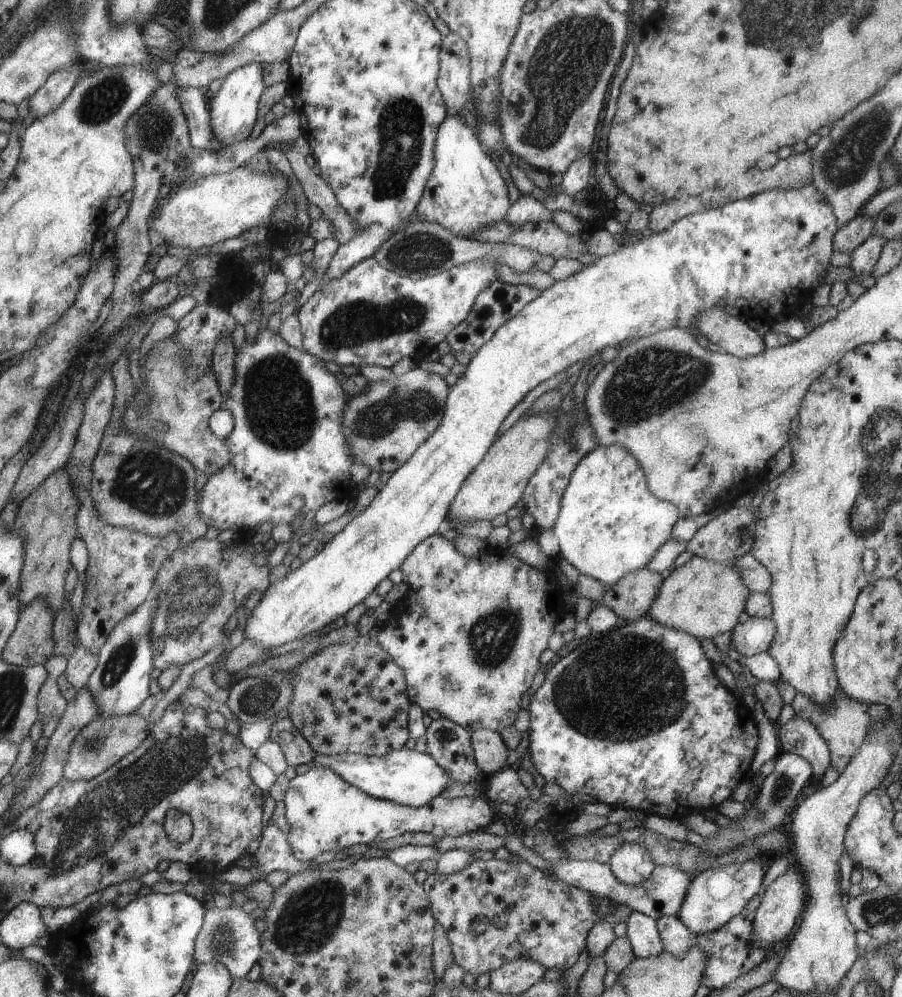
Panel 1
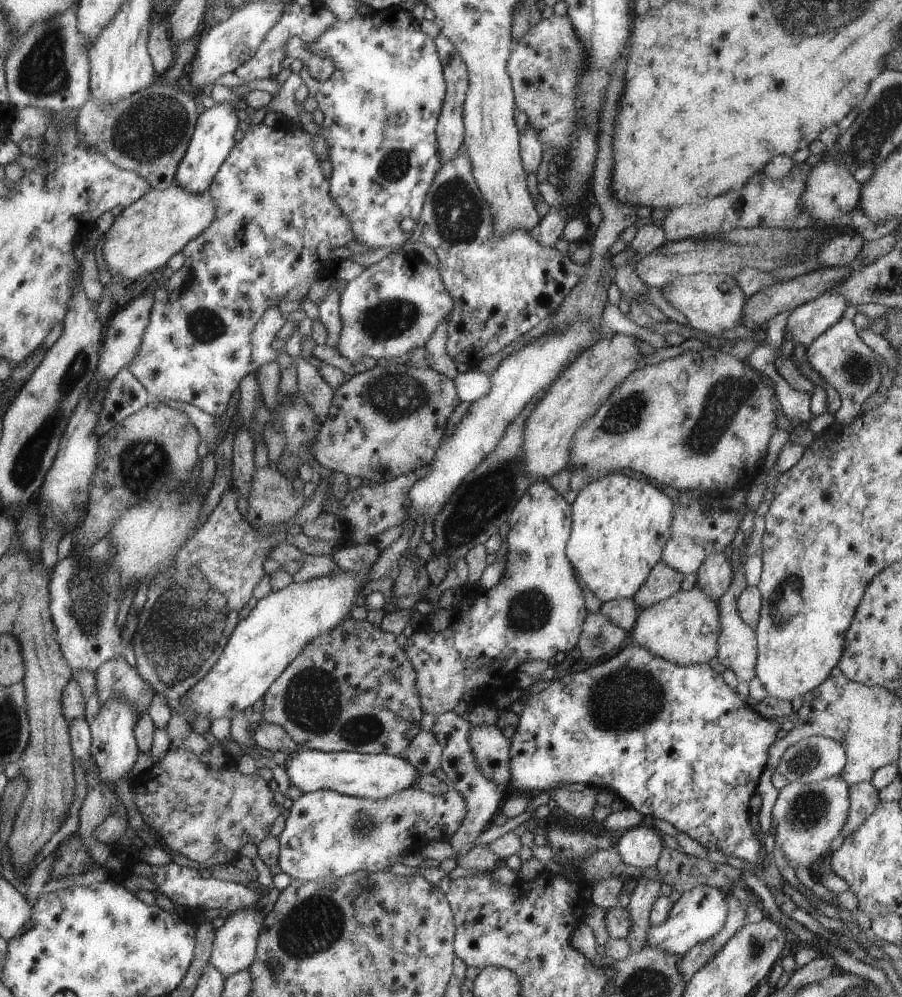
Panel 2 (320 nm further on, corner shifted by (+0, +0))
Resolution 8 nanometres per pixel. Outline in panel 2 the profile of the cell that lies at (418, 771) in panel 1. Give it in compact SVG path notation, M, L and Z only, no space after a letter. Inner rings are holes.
M298 750L284 767L289 784L300 788L303 793L328 790L351 797L383 799L406 790L417 781L419 772L406 759L386 753L359 753L356 751Z

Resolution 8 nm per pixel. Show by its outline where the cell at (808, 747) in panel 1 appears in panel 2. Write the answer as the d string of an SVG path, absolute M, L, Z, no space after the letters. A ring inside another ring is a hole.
M836 775L813 783L788 783L779 790L776 802L771 812L771 826L776 827L775 844L782 848L782 854L788 859L789 865L795 870L798 866L809 866L830 855L832 840L841 834L842 828L849 817L849 784Z

